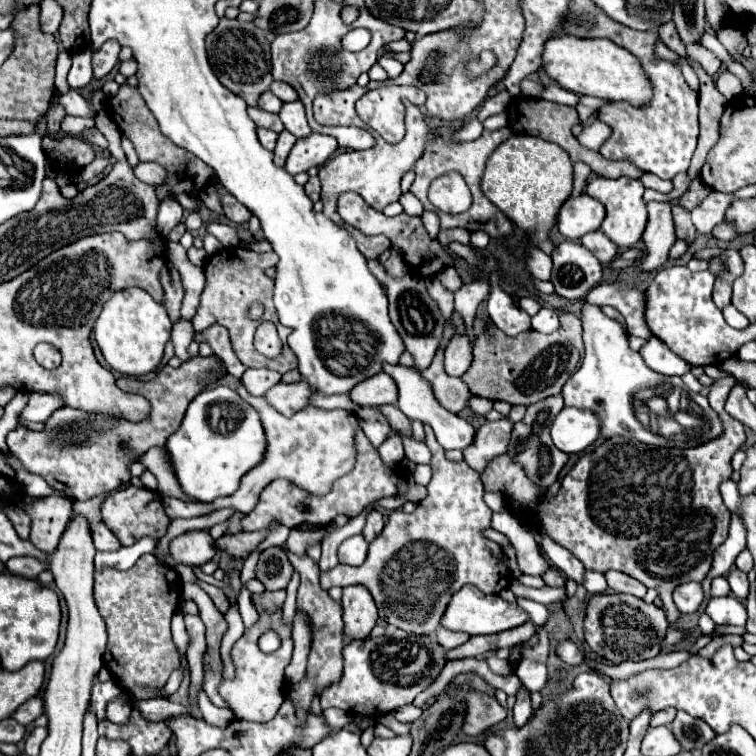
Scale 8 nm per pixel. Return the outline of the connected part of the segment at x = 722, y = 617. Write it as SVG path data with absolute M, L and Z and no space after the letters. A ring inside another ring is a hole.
M722 596L722 598L710 598L706 606L706 614L720 626L720 624L734 624L744 626L746 624L746 608L740 600L734 596Z

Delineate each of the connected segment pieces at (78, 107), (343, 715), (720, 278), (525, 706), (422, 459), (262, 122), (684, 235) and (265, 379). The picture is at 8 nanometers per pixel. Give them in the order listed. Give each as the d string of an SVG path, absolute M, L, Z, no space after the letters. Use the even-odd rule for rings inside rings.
M68 90L60 96L60 104L66 108L70 116L88 116L90 114L90 102L82 98L76 90Z
M328 708L328 710L324 712L324 718L326 718L326 722L332 726L332 732L338 732L342 726L346 726L346 722L352 720L352 716L350 716L348 712L340 710L340 708Z
M726 250L722 256L714 258L708 268L716 276L716 286L714 286L714 304L718 308L724 308L730 304L732 298L732 284L742 274L744 262L738 250Z
M520 688L516 694L516 704L514 704L514 724L524 726L532 714L532 704L530 704L530 692L526 688Z
M404 438L404 450L406 450L406 458L414 464L430 464L430 450L424 442L416 442L414 438Z
M248 108L248 114L256 122L256 126L260 126L260 128L274 130L276 134L280 134L284 130L284 124L280 122L278 114L270 114L270 112L264 112L260 108Z
M674 206L672 208L672 218L674 218L674 228L676 228L678 240L684 240L690 246L696 238L696 230L694 230L694 224L690 220L690 212L684 210L682 206Z
M248 368L242 376L244 386L252 396L266 396L266 392L280 382L282 374L268 368Z

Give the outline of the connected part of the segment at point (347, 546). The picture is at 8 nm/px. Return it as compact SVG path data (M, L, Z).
M360 534L352 536L340 544L338 562L348 564L348 566L360 566L366 558L366 550L368 550L368 542Z

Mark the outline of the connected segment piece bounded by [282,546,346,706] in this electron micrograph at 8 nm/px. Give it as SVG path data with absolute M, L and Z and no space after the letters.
M282 546L282 550L288 554L290 564L296 566L296 570L302 576L302 582L298 588L298 608L304 610L306 614L310 614L312 628L314 628L314 640L312 640L310 658L308 658L308 672L302 682L298 682L290 688L290 698L294 698L294 702L298 702L298 706L310 706L314 692L324 690L328 684L336 682L342 674L342 646L346 646L344 634L342 634L342 606L338 602L334 602L328 596L328 592L320 590L320 582L318 582L320 570L318 570L318 564L310 556L306 556L306 554L298 556L298 554L290 552L288 546Z

